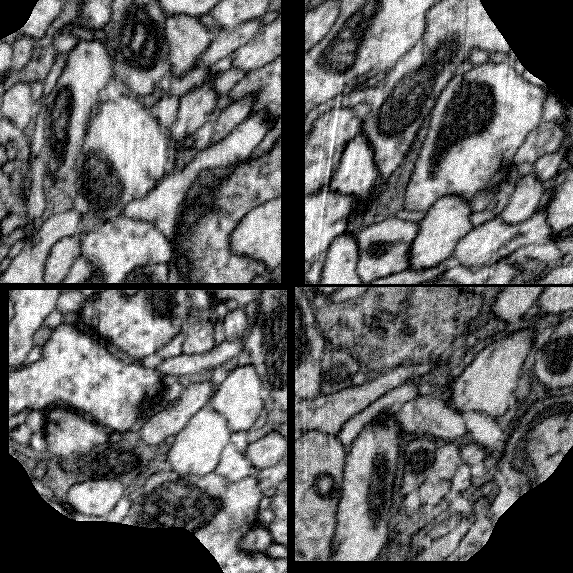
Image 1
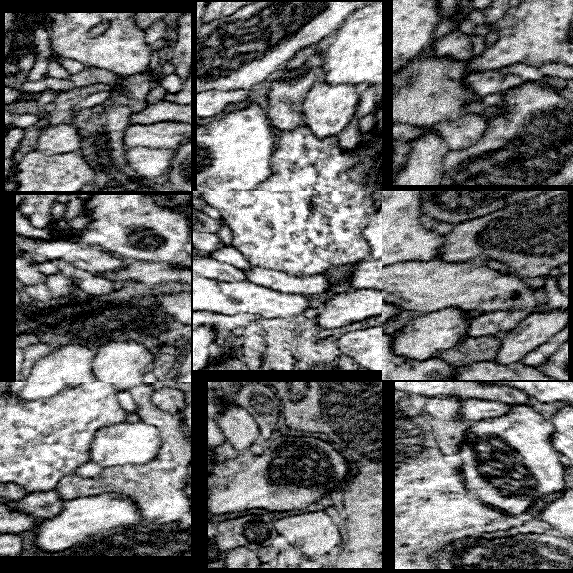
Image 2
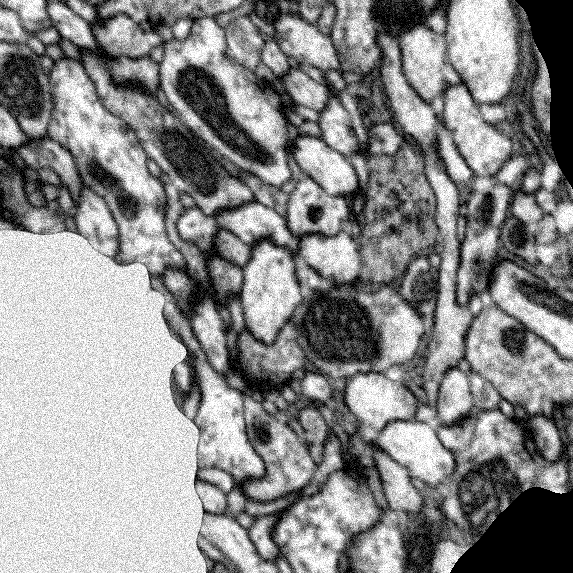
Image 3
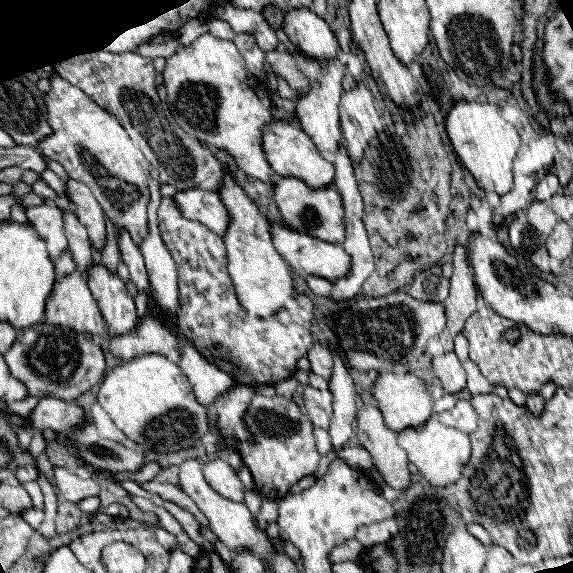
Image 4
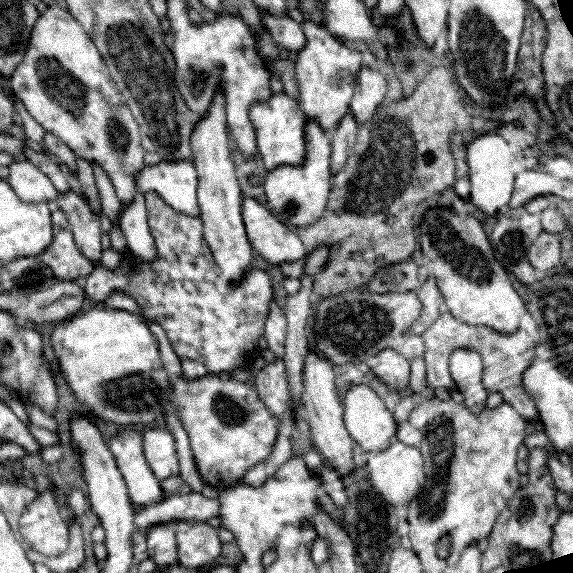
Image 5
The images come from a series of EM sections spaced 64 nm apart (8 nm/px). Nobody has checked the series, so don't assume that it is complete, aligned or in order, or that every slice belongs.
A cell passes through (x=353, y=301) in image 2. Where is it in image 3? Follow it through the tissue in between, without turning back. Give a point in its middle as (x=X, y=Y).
(x=337, y=256)

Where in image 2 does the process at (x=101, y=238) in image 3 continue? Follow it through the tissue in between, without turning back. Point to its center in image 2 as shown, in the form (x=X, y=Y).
(x=483, y=84)

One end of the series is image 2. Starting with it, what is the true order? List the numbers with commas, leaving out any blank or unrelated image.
2, 5, 4, 1, 3

